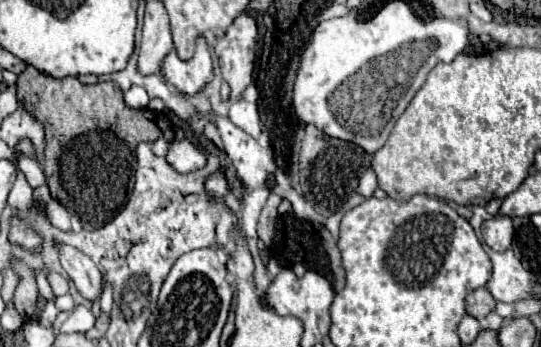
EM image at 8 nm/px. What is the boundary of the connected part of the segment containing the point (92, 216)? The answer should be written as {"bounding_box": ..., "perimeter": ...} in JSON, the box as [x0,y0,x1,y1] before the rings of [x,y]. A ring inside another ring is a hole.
{"bounding_box":[16,66,174,228],"perimeter":[[[28,66],[18,76],[16,88],[18,100],[32,116],[38,118],[44,128],[44,172],[50,192],[58,194],[58,198],[66,202],[68,210],[72,200],[72,208],[82,222],[90,224],[90,228],[100,228],[124,208],[126,198],[134,188],[136,146],[160,136],[166,140],[174,138],[172,122],[168,120],[168,116],[148,110],[130,110],[124,104],[122,90],[116,82],[98,82],[86,86],[74,76],[58,80]],[[62,184],[66,188],[62,188]],[[66,190],[70,192],[70,196]]]}

